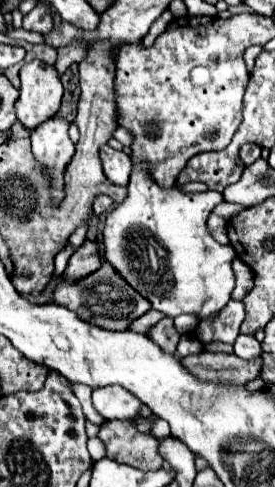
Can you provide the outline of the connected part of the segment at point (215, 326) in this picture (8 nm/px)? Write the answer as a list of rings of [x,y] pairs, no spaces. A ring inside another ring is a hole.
[[[229,301],[219,317],[209,317],[207,321],[199,321],[197,339],[201,343],[203,341],[205,343],[211,343],[211,341],[235,343],[243,317],[245,317],[243,303],[241,301]]]

